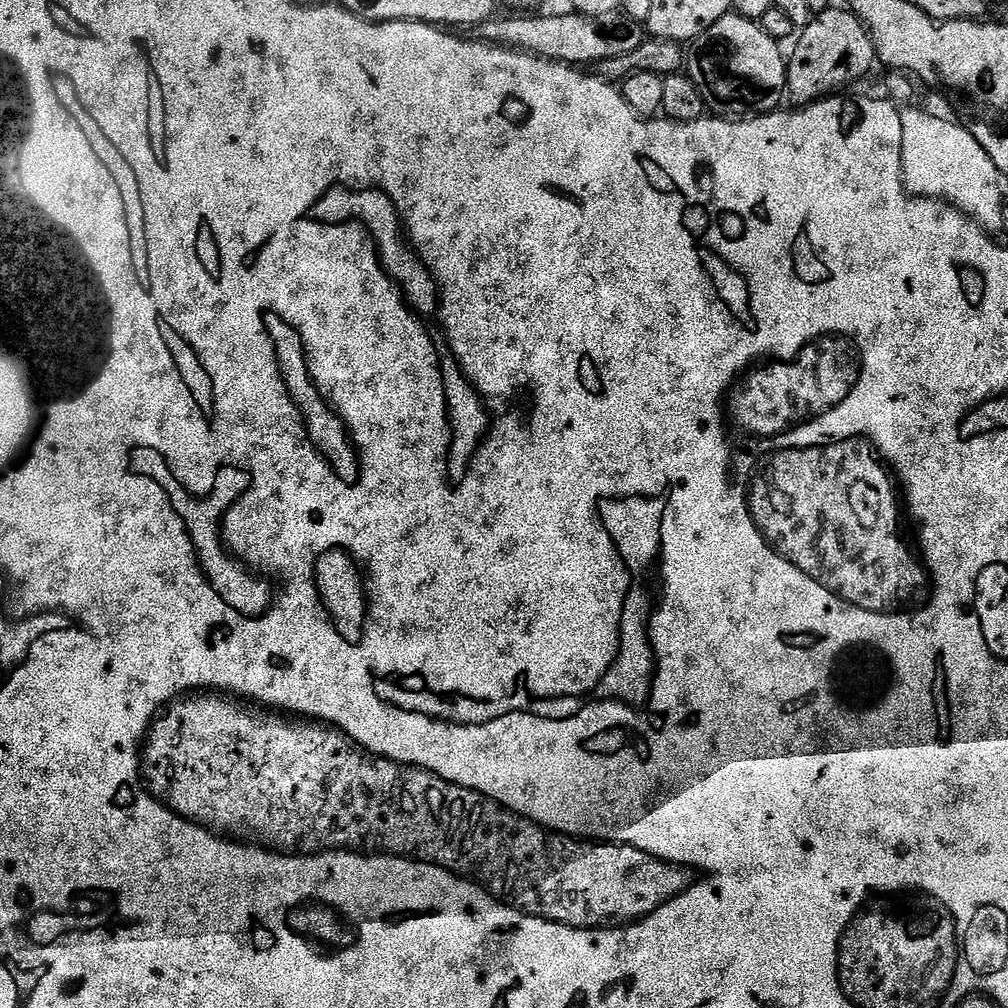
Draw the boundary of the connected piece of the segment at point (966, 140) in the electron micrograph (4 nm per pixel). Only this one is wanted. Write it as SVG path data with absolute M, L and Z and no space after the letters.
M904 108L902 118L902 170L904 186L914 196L946 200L971 216L985 229L995 229L1002 222L1006 196L1000 189L1002 177L990 154L982 150L971 131L951 124L940 116L931 116L920 108Z

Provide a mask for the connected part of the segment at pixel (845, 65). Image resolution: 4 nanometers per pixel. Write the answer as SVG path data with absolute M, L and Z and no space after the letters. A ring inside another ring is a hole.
M833 6L827 8L824 12L815 13L812 21L799 33L800 41L798 41L798 36L798 39L795 41L795 44L797 43L796 49L790 52L786 60L788 66L788 87L786 92L790 100L792 96L793 105L807 106L815 104L817 100L823 100L839 93L841 90L844 90L840 88L854 83L855 80L862 79L871 70L872 64L875 65L877 63L874 42L868 32L868 27L860 21L860 17L855 12L847 7L844 8Z

